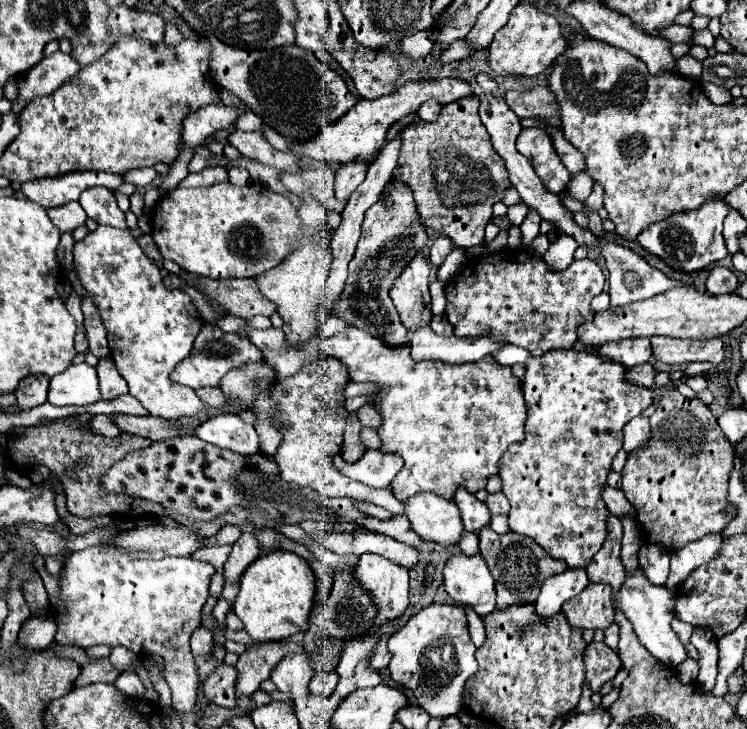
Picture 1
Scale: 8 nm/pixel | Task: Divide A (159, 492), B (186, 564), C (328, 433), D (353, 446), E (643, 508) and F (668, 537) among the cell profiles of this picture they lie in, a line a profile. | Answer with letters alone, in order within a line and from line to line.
A
B
C
D
E F

